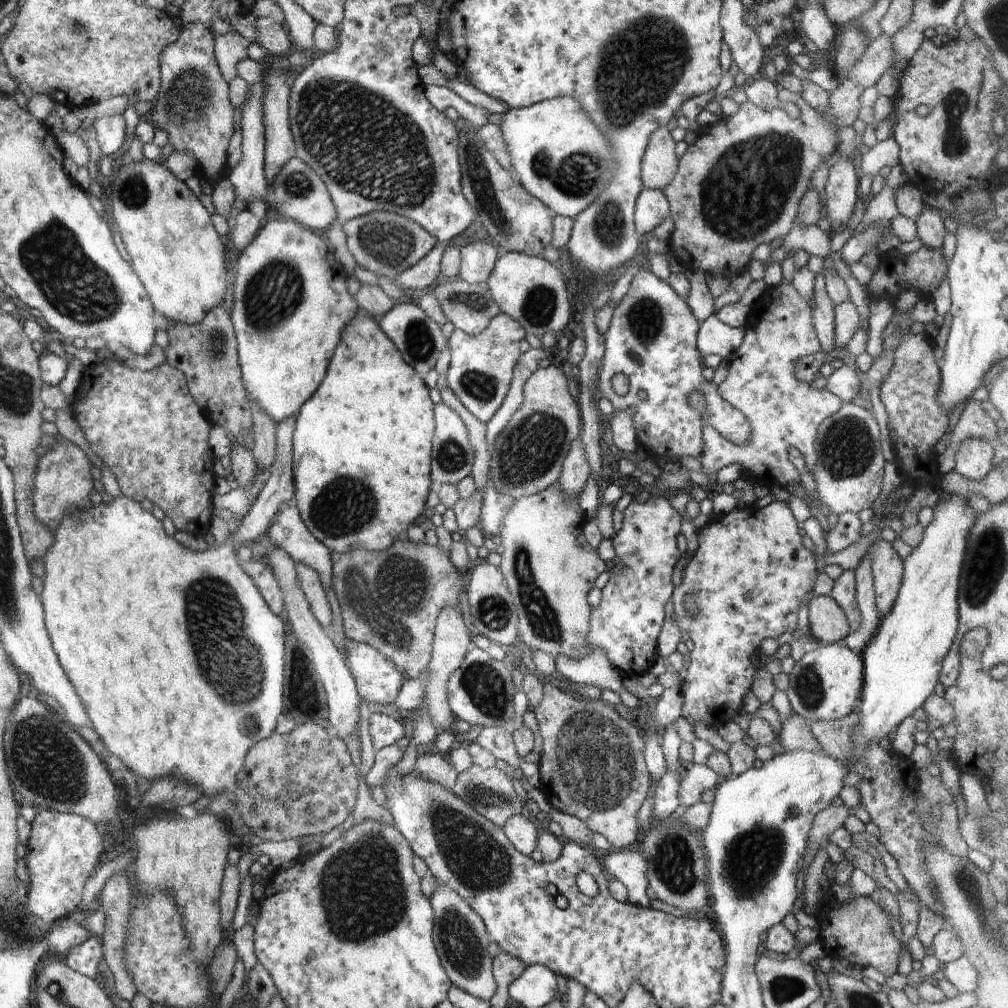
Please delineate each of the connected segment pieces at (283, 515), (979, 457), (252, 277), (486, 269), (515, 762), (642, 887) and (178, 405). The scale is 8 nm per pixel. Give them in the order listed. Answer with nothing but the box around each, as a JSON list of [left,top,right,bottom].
[[263,504,332,591],[956,438,992,482],[231,220,361,424],[458,240,498,286],[475,727,540,789],[600,849,651,908],[71,359,216,538]]

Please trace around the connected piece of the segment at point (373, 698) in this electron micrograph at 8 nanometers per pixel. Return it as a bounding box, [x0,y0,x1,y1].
[343,637,406,704]

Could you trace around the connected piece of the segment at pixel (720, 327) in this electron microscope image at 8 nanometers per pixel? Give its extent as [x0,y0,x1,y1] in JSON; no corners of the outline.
[698,315,744,359]

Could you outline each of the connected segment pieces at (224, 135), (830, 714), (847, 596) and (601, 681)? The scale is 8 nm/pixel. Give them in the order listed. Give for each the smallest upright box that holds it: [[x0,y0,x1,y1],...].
[[150,22,235,187],[786,642,864,723],[831,570,862,630],[555,650,640,712]]

